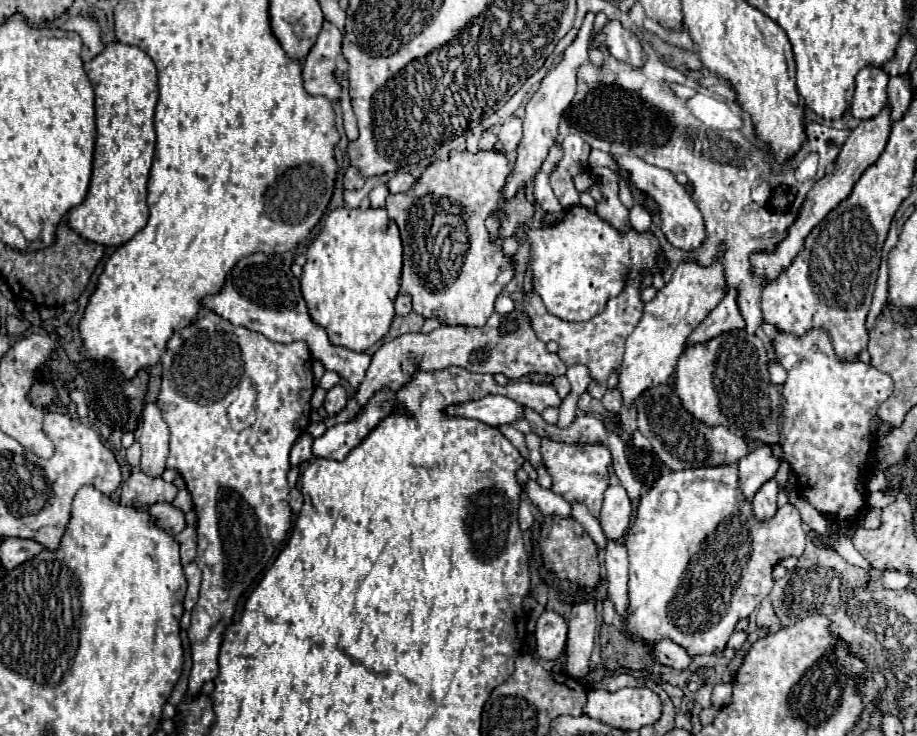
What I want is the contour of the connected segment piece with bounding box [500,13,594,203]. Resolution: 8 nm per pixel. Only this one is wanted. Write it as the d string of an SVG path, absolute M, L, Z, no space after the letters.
M588 13L586 19L584 19L584 23L582 23L582 29L580 29L578 37L576 37L574 43L564 51L562 63L542 79L540 89L538 89L538 91L532 95L532 99L526 103L526 115L524 115L524 119L522 119L522 121L524 121L524 137L522 137L518 149L516 149L518 155L516 155L514 167L512 167L512 171L510 171L510 175L508 175L508 181L506 181L506 185L502 187L502 191L500 191L502 203L512 201L512 197L516 197L516 193L518 193L520 189L524 189L528 183L534 181L536 173L538 173L540 167L542 167L542 161L546 159L550 147L554 145L560 117L562 117L564 109L572 103L574 93L576 93L576 69L578 69L578 65L582 65L584 61L588 61L588 41L590 41L592 23L594 23L594 13Z

